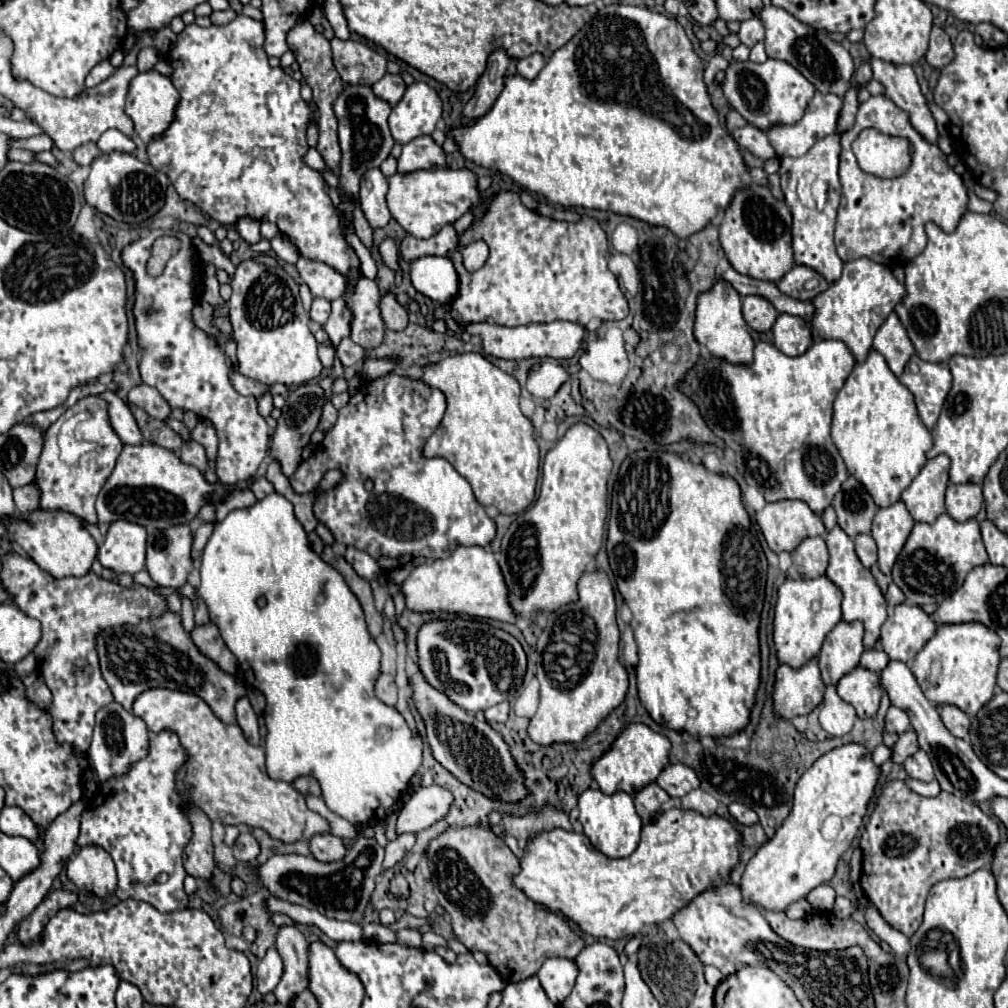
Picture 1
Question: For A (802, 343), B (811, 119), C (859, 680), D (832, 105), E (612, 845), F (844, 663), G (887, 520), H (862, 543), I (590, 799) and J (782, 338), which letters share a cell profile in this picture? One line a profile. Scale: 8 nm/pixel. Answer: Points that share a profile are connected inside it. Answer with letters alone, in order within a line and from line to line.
A J
B D
C
E I
F
G
H

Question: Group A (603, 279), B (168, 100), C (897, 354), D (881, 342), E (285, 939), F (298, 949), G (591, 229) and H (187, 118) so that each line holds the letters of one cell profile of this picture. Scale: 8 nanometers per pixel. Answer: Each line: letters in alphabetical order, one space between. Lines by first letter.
A G
B
C D
E F
H

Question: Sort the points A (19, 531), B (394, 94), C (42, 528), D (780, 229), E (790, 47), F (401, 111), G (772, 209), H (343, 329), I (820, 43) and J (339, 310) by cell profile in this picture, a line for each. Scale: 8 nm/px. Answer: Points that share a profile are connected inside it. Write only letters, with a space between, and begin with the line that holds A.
A C
B
D G
E I
F
H J

